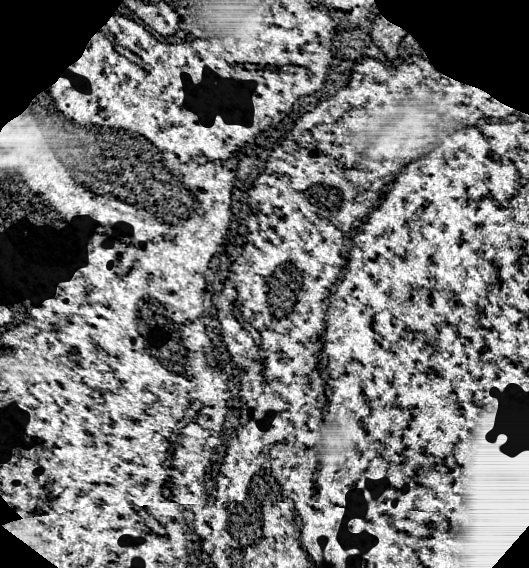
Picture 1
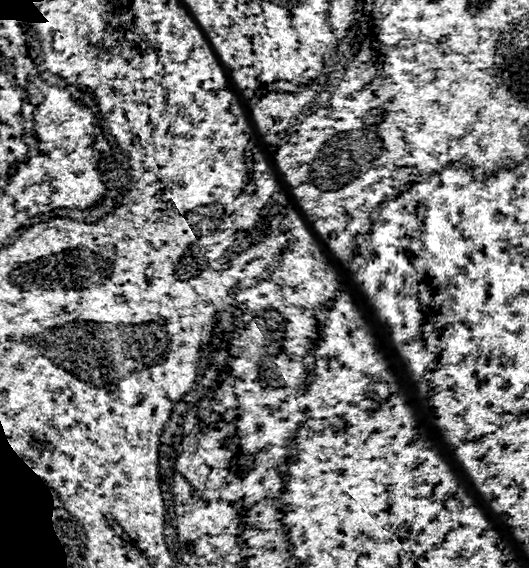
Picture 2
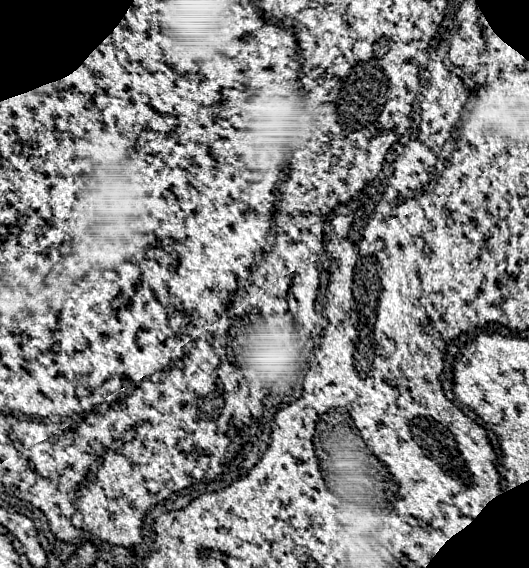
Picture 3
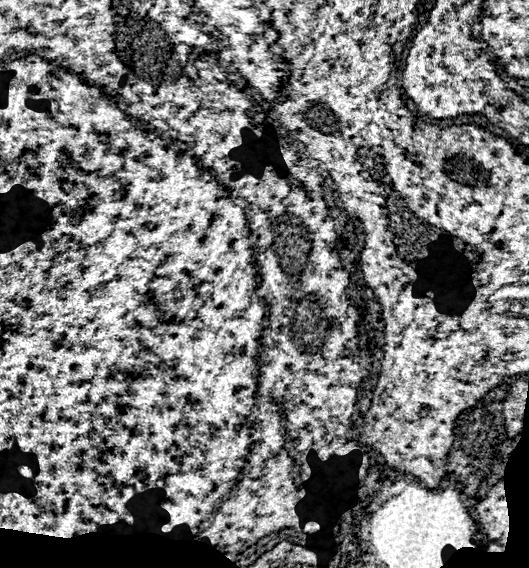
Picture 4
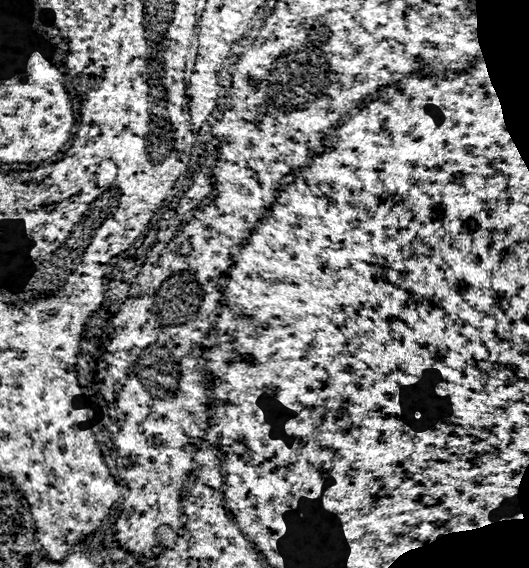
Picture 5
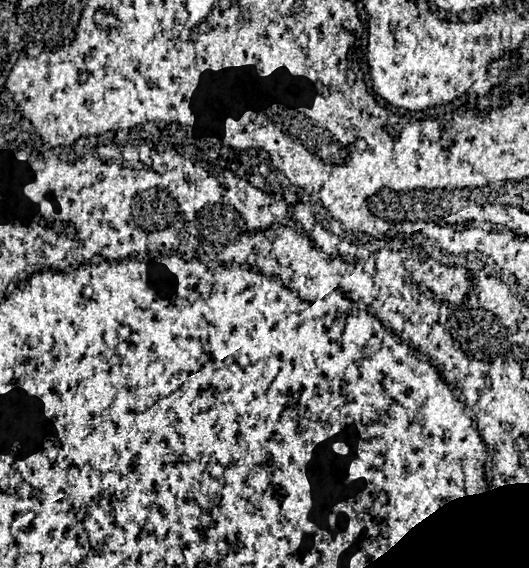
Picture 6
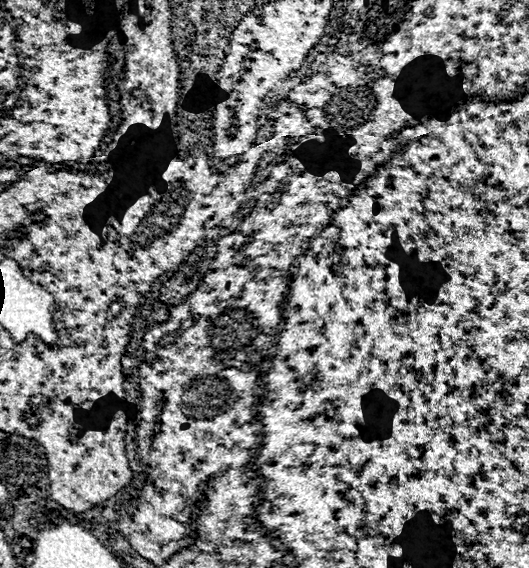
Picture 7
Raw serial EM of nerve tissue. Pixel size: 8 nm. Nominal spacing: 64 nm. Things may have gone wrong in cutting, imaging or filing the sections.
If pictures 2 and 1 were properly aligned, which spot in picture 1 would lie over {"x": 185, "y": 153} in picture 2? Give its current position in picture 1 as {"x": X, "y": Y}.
{"x": 112, "y": 395}

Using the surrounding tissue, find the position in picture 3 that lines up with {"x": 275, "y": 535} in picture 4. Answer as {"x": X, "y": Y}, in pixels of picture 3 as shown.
{"x": 29, "y": 510}

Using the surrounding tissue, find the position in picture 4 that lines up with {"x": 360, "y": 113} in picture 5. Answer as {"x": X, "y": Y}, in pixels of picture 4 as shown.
{"x": 91, "y": 83}

